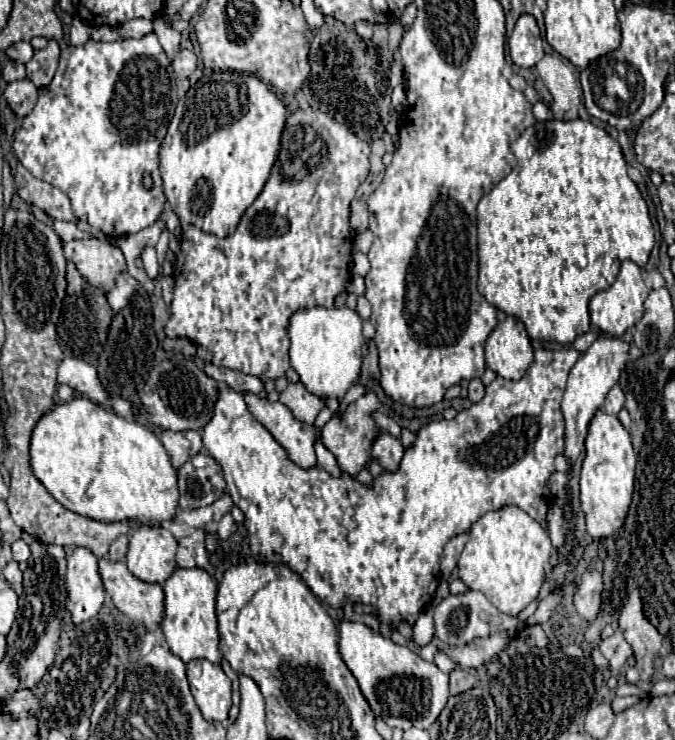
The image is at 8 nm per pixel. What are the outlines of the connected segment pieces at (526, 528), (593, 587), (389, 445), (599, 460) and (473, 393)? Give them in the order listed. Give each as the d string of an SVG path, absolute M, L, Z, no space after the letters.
M506 505L502 509L488 511L472 525L470 539L458 559L460 579L468 589L482 591L498 611L518 615L538 597L552 551L554 547L546 529L516 505Z
M586 571L582 575L582 579L578 581L576 587L576 595L574 595L574 605L580 613L582 619L586 619L588 623L594 621L598 617L598 609L602 603L602 575L598 571Z
M380 431L378 439L372 447L372 457L376 457L384 469L394 471L394 469L398 469L402 453L404 453L404 447L402 447L400 439L392 437L388 431Z
M598 411L588 429L586 457L580 473L580 509L586 515L586 533L592 541L610 539L624 525L634 493L634 467L636 453L630 433L614 415Z
M472 379L468 387L468 399L472 403L478 403L482 397L484 397L484 383L480 379Z

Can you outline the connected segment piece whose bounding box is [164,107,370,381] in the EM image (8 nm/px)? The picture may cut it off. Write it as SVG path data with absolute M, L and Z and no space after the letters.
M312 107L290 111L288 113L288 119L286 119L286 125L282 129L280 151L278 151L278 159L276 159L276 163L272 167L270 179L266 181L266 185L264 185L262 193L256 197L256 201L242 215L236 233L232 237L228 237L228 239L222 239L222 245L220 245L220 239L218 237L208 235L208 233L202 233L200 229L196 229L192 225L184 229L182 239L180 239L182 249L178 253L176 269L174 269L176 285L174 285L174 295L172 295L172 303L170 303L172 317L164 325L166 335L168 337L186 337L192 343L210 349L212 355L214 355L214 365L218 365L218 367L228 367L228 369L236 369L236 371L242 371L242 373L248 373L248 375L256 375L262 381L284 377L286 375L286 369L290 367L290 361L288 361L288 345L290 345L290 339L288 339L288 323L290 323L290 317L298 309L332 307L334 305L334 297L338 293L342 293L346 289L348 281L350 281L348 261L350 261L352 243L354 243L354 237L352 237L352 231L350 231L350 203L352 203L352 199L356 195L356 189L368 177L368 157L370 157L370 145L366 141L362 141L356 133L352 133L346 125L342 125L334 117L330 117L328 113L322 113L320 109L312 109Z

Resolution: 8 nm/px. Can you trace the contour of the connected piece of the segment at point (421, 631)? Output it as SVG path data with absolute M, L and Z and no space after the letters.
M422 611L422 615L418 617L416 625L414 625L414 641L424 647L434 639L434 619L432 619L432 611Z

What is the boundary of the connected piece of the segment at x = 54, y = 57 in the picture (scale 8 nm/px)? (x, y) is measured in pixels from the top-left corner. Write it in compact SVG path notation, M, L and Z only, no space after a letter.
M48 41L46 49L40 49L34 53L34 57L26 63L26 75L36 87L46 87L58 67L60 47L56 41Z

